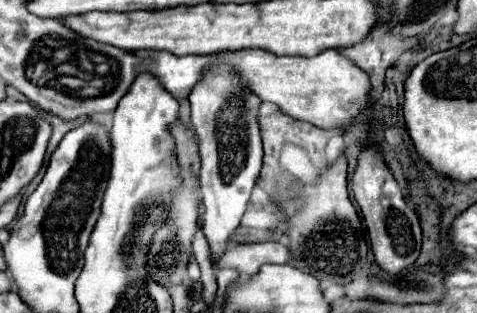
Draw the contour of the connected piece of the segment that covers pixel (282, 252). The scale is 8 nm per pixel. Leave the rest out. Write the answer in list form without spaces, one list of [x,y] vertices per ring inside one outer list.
[[[264,241],[264,243],[234,243],[216,263],[218,269],[232,267],[240,271],[240,275],[250,277],[260,271],[262,265],[288,263],[288,247],[278,241]]]

